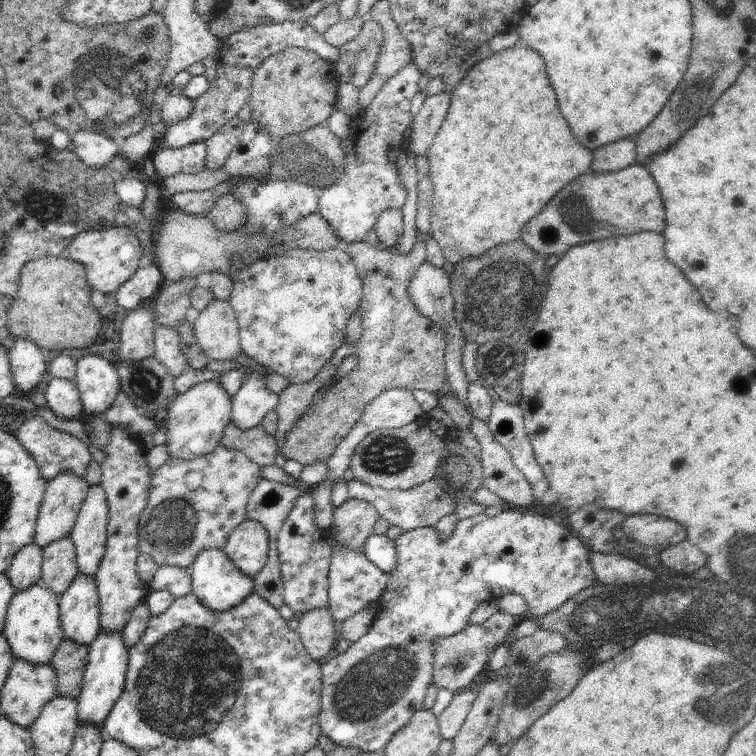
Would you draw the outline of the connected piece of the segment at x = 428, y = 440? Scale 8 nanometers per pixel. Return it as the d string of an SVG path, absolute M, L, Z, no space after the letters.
M423 413L402 428L380 428L365 436L356 447L350 468L356 479L370 486L408 490L436 477L446 440L430 430L429 416Z

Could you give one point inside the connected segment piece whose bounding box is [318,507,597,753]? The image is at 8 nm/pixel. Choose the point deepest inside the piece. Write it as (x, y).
(371, 691)

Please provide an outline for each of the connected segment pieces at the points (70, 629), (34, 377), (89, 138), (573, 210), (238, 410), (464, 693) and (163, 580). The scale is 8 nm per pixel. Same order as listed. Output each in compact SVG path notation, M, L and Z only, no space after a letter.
M78 573L58 599L63 638L91 645L100 632L100 606L94 576Z
M23 338L15 339L9 350L9 361L14 386L24 394L38 386L48 367L41 348Z
M80 130L73 138L71 149L90 168L104 168L118 154L123 153L123 149L111 138L100 133L96 134L93 130Z
M640 164L610 174L596 174L588 169L570 181L520 232L532 250L548 256L563 257L573 246L598 238L624 237L624 234L654 231L664 232L664 204L652 173Z
M259 374L258 376L252 376L247 381L242 383L242 386L238 389L238 392L231 396L232 404L230 404L230 422L236 424L236 428L240 430L248 430L254 428L262 422L262 418L270 412L270 410L276 410L278 406L278 395L274 392L268 392L266 388L266 375Z
M466 688L455 693L450 704L444 709L444 712L437 716L440 734L444 739L454 740L458 734L462 724L466 720L474 700L476 700L476 692L470 688Z
M160 565L148 584L152 590L166 591L174 598L184 598L191 593L190 568Z

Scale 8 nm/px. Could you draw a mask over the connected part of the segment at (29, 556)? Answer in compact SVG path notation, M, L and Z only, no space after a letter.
M34 543L24 546L16 553L5 572L16 593L24 592L41 581L42 559L43 550Z

